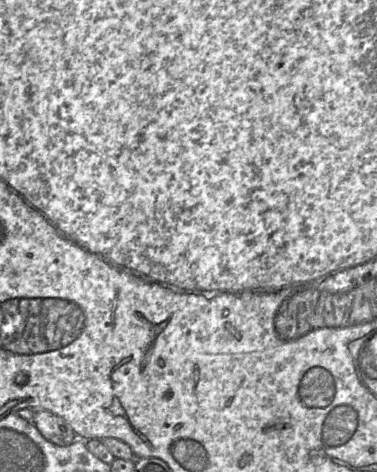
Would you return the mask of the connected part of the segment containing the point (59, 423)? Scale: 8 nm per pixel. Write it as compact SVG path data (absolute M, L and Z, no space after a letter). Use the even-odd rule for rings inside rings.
M35 410L32 422L42 436L55 445L68 446L77 439L70 425L50 411Z

